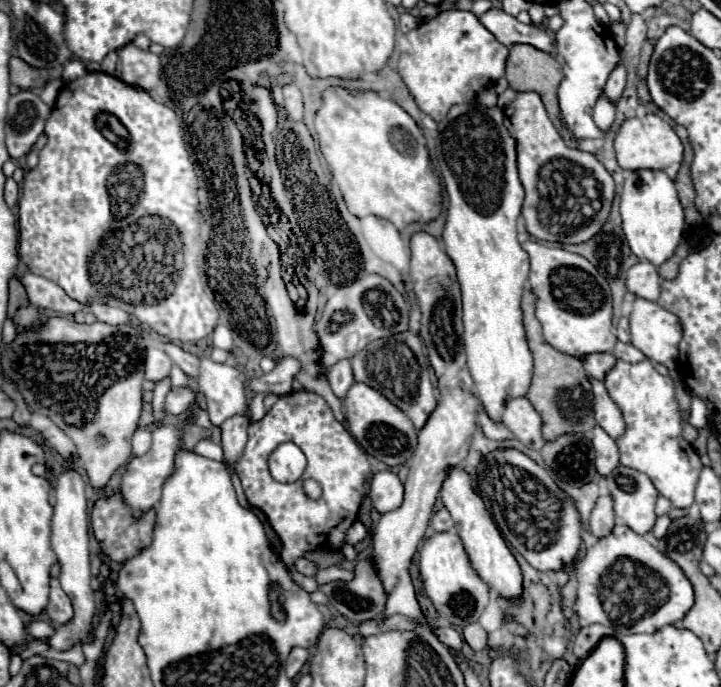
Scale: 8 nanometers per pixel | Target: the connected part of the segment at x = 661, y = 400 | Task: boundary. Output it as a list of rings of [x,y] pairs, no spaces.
[[[618,359],[606,373],[604,385],[612,401],[620,407],[626,423],[626,431],[616,439],[620,463],[646,473],[658,493],[670,499],[674,509],[688,509],[694,503],[694,487],[702,463],[694,447],[682,439],[682,421],[674,399],[672,379],[660,375],[648,359],[640,363],[626,363]]]

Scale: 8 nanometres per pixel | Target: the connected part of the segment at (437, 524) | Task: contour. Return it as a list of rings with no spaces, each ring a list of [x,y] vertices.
[[[446,509],[436,511],[436,515],[432,517],[430,523],[432,523],[434,531],[450,531],[450,529],[454,529],[454,521],[452,521],[452,517],[450,517],[450,513]]]

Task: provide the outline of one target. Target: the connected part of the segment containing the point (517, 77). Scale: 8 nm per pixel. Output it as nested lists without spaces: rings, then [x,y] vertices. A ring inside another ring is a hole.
[[[524,43],[512,45],[510,55],[506,59],[506,79],[508,79],[508,85],[516,91],[536,91],[542,97],[544,107],[546,107],[554,127],[564,129],[560,109],[558,109],[558,99],[556,99],[556,89],[558,89],[558,83],[562,81],[562,67],[550,53],[538,51],[536,47],[530,47]]]

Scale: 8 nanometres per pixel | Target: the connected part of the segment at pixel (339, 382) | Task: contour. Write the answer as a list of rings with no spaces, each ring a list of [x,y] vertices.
[[[340,359],[334,367],[330,367],[328,371],[328,381],[330,381],[330,387],[332,391],[344,399],[346,391],[350,389],[350,385],[354,383],[354,375],[352,375],[352,365],[348,359]]]

